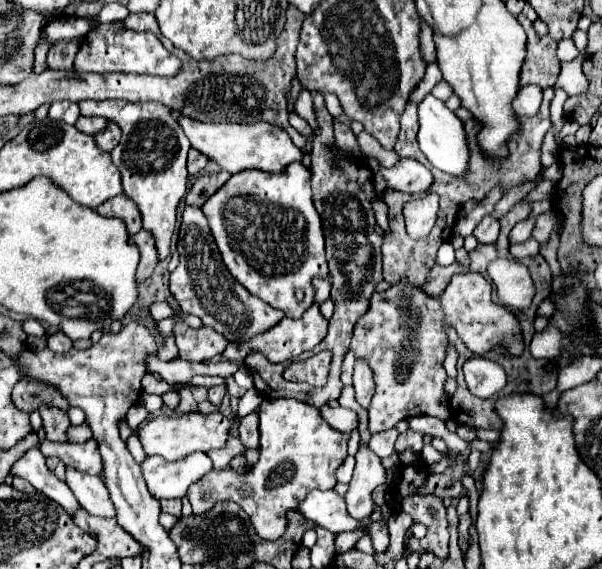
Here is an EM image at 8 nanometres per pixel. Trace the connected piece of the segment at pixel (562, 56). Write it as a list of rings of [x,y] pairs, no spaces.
[[[562,38],[562,40],[558,42],[556,56],[558,56],[560,64],[564,64],[564,62],[570,62],[570,60],[574,60],[574,58],[578,56],[578,50],[576,50],[576,46],[574,46],[572,38]]]

